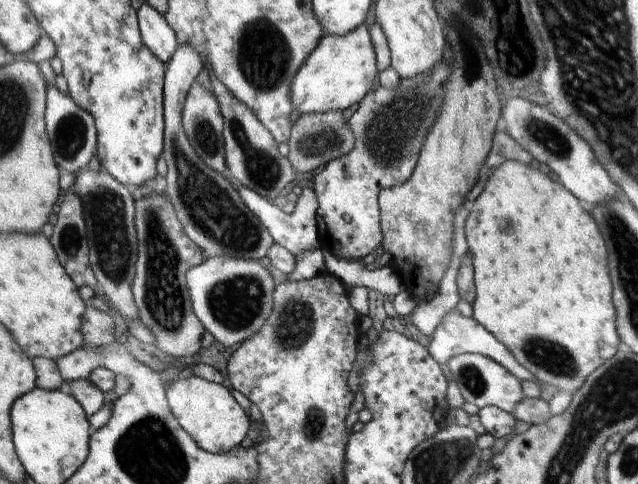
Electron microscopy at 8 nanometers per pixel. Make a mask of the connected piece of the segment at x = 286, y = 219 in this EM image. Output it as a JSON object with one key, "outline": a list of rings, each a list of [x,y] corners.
{"outline":[[[235,184],[235,189],[240,195],[240,199],[250,208],[250,211],[254,213],[262,224],[266,227],[266,230],[272,235],[275,243],[285,247],[293,255],[300,255],[304,251],[312,251],[319,247],[318,243],[318,227],[316,227],[316,211],[318,211],[318,201],[316,193],[313,188],[304,188],[297,201],[297,206],[293,213],[286,214],[278,206],[272,204],[265,197],[262,197],[258,192],[252,191],[242,184]]]}

